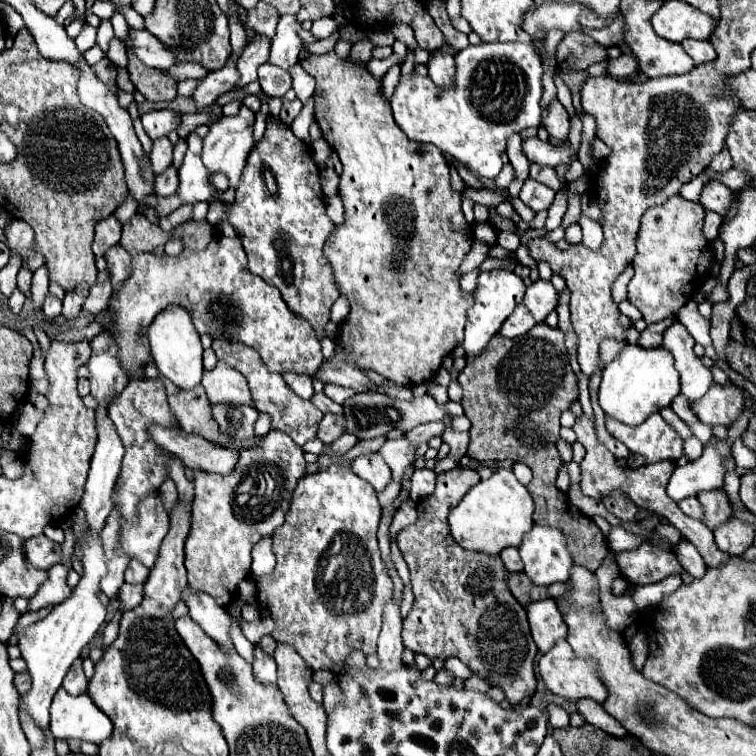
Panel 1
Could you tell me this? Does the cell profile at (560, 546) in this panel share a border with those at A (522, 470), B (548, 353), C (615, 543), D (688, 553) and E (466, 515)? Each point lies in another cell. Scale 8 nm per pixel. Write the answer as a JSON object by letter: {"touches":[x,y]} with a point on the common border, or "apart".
{"A":"apart","B":{"touches":[565,537]},"C":"apart","D":"apart","E":{"touches":[525,533]}}

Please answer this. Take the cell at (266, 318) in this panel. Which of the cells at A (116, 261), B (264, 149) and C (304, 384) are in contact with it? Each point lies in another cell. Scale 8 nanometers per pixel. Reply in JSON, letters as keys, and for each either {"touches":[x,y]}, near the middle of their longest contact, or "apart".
{"A":{"touches":[128,275]},"B":{"touches":[277,289]},"C":{"touches":[298,372]}}

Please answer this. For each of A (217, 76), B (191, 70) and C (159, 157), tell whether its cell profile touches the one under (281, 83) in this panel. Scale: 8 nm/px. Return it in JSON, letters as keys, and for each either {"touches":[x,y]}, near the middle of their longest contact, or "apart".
{"A":"apart","B":"apart","C":"apart"}

